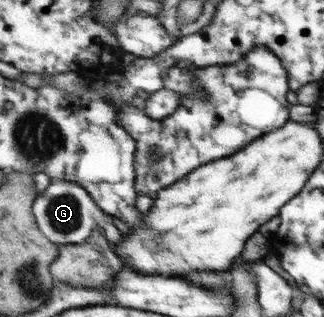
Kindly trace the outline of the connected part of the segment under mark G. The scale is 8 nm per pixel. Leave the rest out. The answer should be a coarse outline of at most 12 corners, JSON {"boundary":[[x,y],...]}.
{"boundary":[[52,179],[35,202],[43,234],[86,243],[108,219],[78,182]]}

